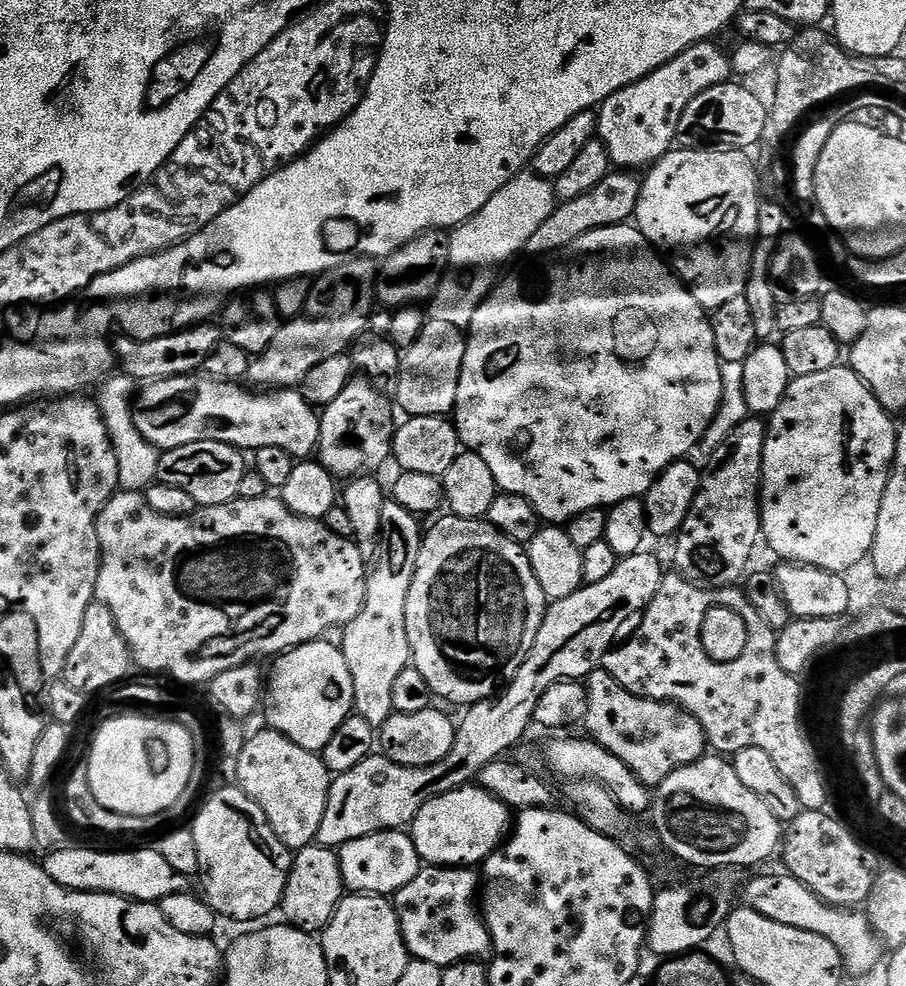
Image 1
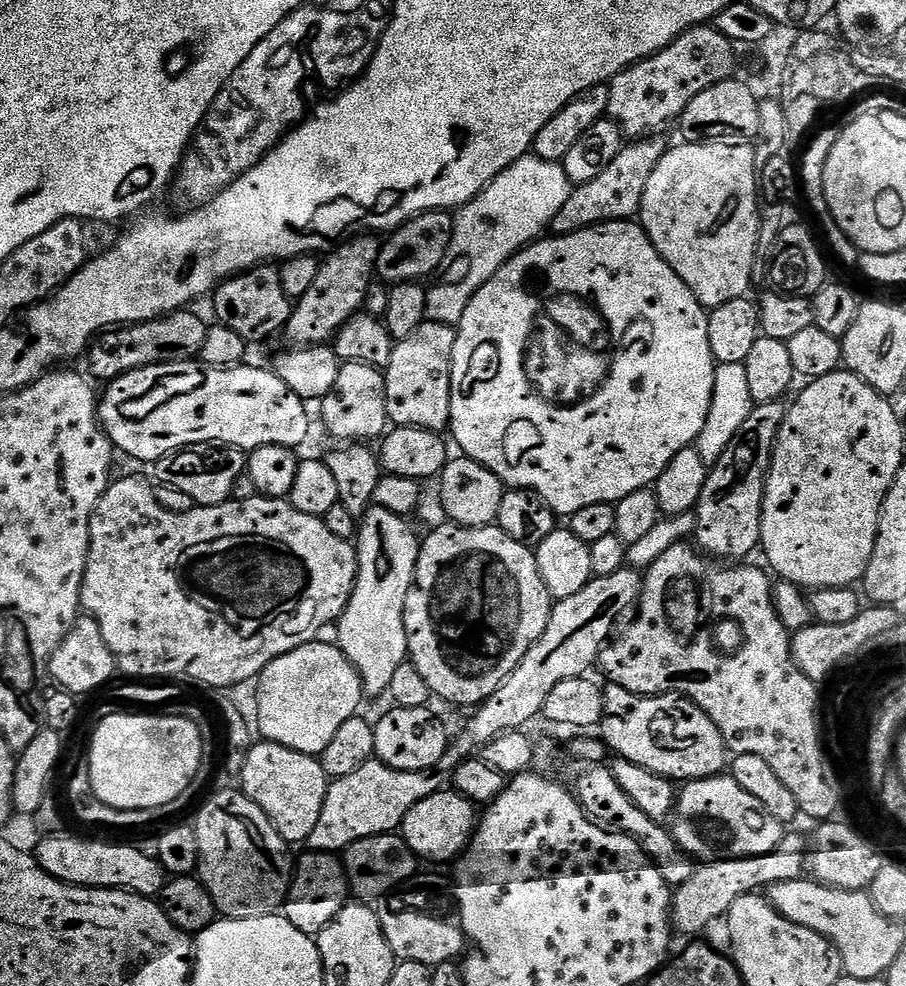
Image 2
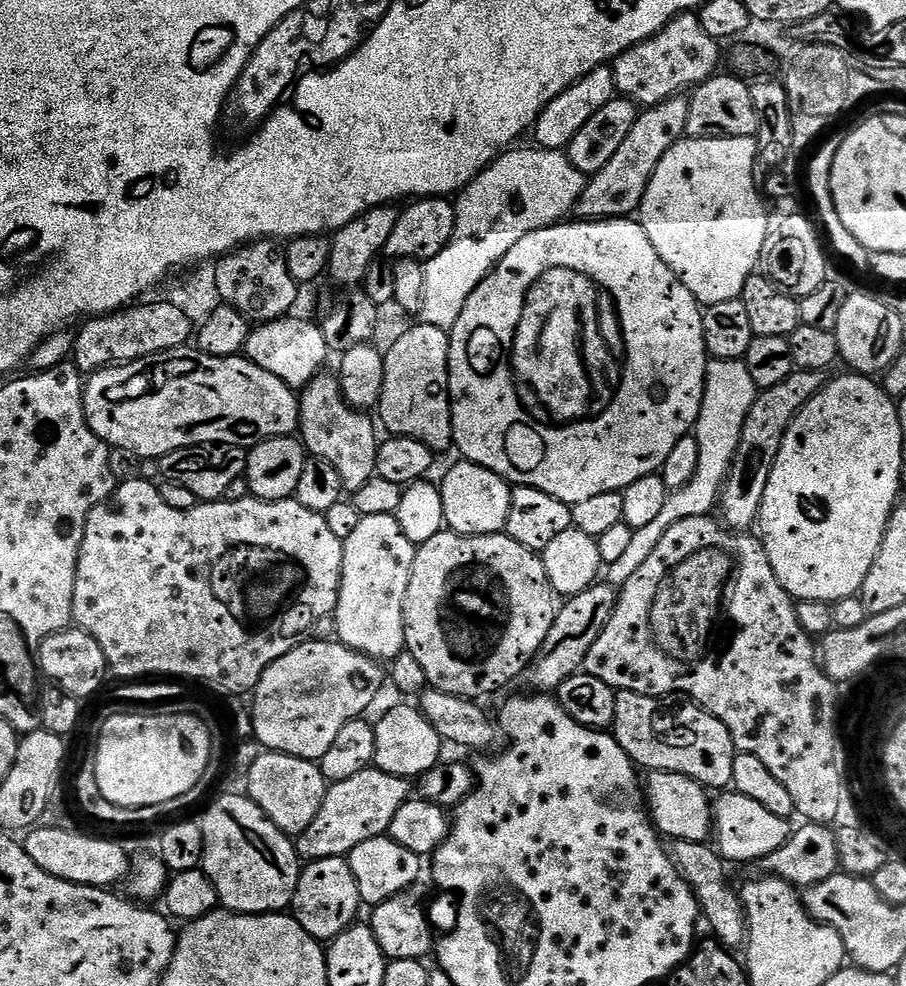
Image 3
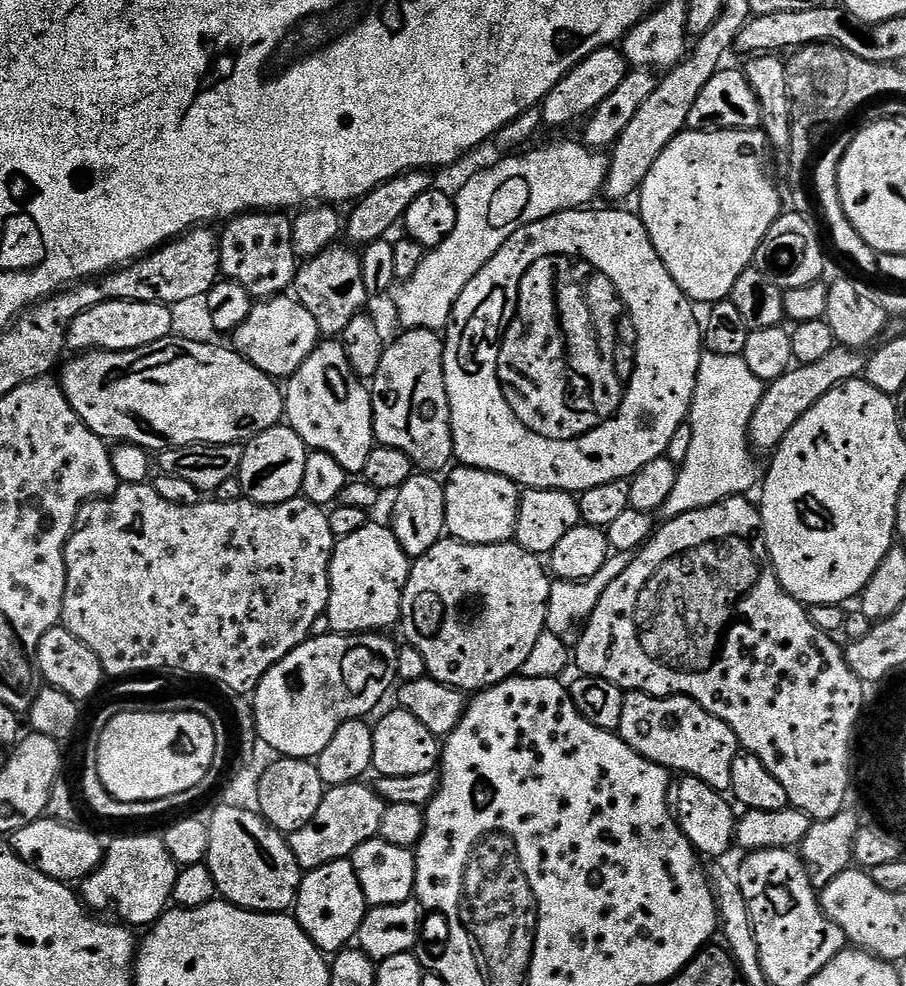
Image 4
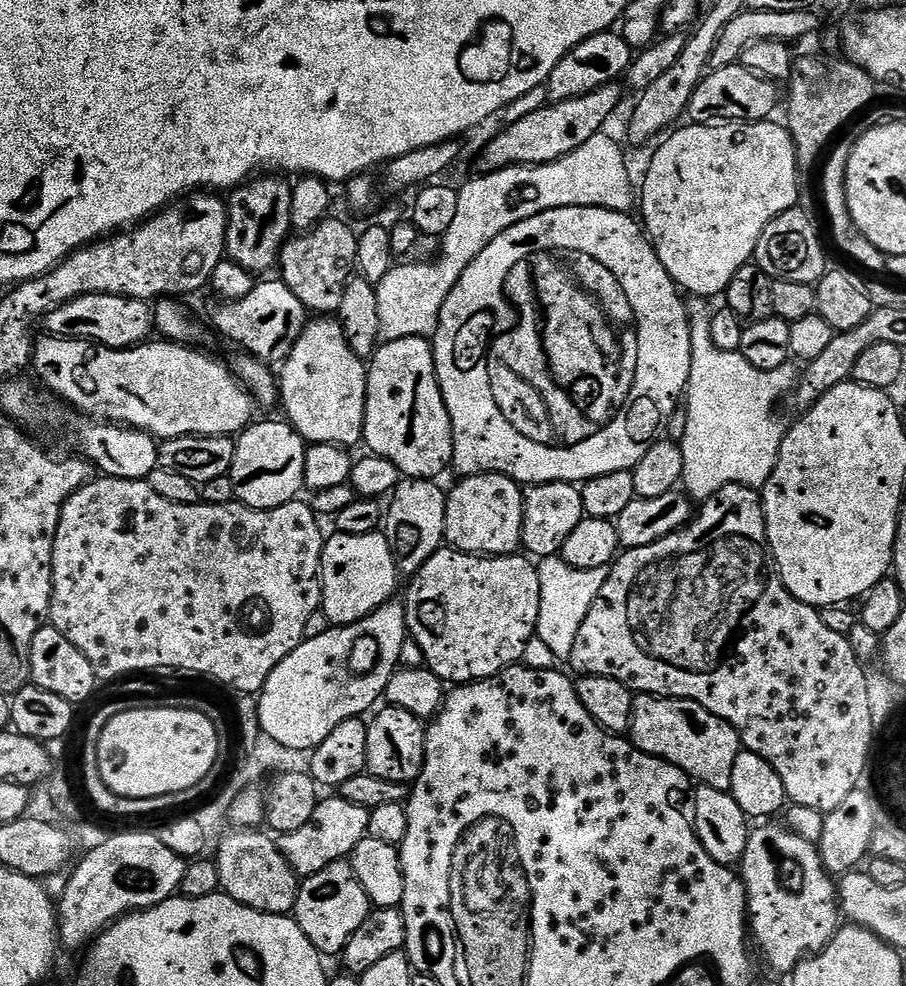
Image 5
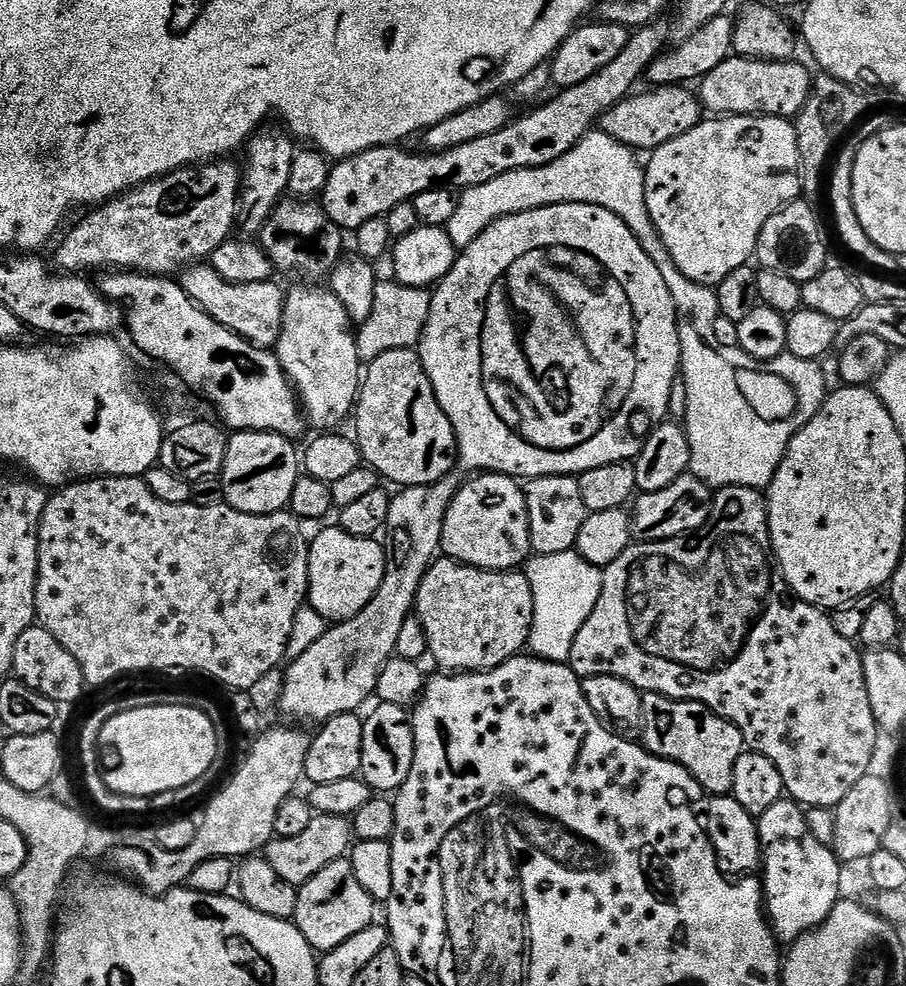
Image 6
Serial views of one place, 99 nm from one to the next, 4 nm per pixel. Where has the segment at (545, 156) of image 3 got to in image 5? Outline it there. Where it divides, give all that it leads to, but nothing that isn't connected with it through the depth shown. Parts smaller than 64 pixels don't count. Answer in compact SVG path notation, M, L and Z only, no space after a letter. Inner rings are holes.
M608 134L590 138L590 142L578 146L578 150L566 154L566 158L549 164L516 164L513 168L477 177L458 191L458 211L454 213L450 230L442 237L440 257L429 264L404 262L393 266L390 274L376 285L381 341L435 336L442 306L458 278L462 278L462 270L466 270L502 230L510 230L510 226L534 218L534 214L555 208L605 208L627 213L633 211L632 204L634 208L632 176L628 173L624 152L619 142L611 140Z

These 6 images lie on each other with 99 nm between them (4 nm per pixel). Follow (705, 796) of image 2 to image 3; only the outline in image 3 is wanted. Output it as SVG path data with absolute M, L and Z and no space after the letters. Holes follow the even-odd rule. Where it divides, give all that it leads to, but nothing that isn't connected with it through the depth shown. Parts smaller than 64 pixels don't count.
M724 790L717 796L720 797L714 800L714 844L725 861L732 863L733 860L736 864L758 862L781 848L794 831L785 817L770 814L770 810L754 802L754 798L746 798L735 790Z

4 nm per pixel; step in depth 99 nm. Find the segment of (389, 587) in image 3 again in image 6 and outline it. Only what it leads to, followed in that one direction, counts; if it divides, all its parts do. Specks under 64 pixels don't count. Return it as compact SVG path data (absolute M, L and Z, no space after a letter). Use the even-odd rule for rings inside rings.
M339 526L324 528L316 537L311 537L308 550L308 599L307 603L322 618L329 622L347 622L358 615L366 605L372 601L374 594L384 581L384 575L388 572L389 557L386 555L386 548L380 545L381 541L367 536L352 536Z

